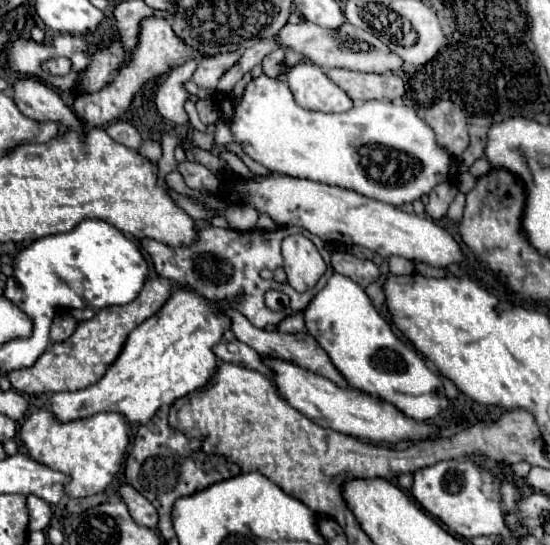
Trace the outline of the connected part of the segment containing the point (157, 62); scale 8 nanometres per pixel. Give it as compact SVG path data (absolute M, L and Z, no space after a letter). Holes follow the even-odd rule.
M145 18L143 20L143 26L139 30L139 46L133 52L131 60L125 66L121 66L119 72L117 72L117 76L115 76L115 80L109 82L99 92L85 94L85 96L77 96L75 102L73 102L73 110L75 110L75 114L87 126L105 126L105 124L121 118L127 112L133 96L145 86L145 82L155 80L159 76L167 74L169 70L173 70L175 66L179 66L179 64L183 64L187 60L197 60L197 58L203 58L203 54L199 50L193 50L189 44L185 44L185 40L179 38L173 32L169 20L165 20L165 18ZM91 106L97 106L99 108L99 122L95 122L95 120L89 122L87 108L91 108Z

